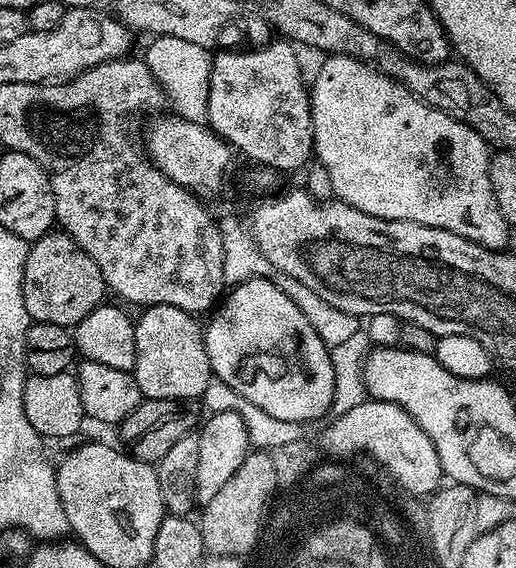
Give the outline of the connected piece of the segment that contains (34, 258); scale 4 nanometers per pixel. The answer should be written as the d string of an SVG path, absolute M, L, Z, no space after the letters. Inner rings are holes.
M63 232L43 234L31 243L22 276L22 300L32 322L75 328L105 301L104 277L92 257Z

